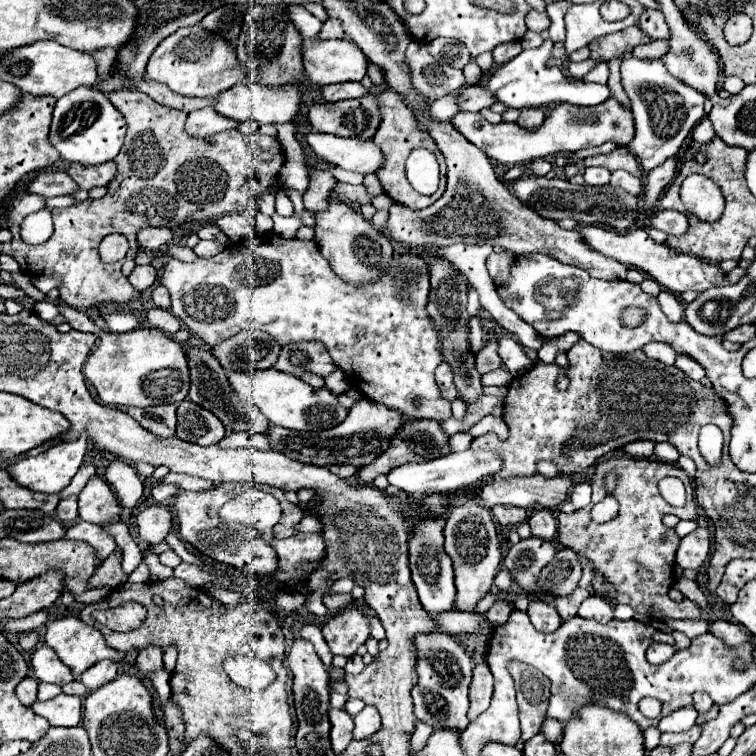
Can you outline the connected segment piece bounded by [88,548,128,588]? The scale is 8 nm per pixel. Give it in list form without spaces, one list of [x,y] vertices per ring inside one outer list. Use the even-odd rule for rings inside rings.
[[[116,548],[116,552],[112,552],[102,566],[94,572],[94,576],[88,580],[88,588],[98,588],[98,586],[110,586],[110,588],[118,588],[120,584],[124,584],[128,580],[128,576],[122,572],[120,568],[120,548]]]

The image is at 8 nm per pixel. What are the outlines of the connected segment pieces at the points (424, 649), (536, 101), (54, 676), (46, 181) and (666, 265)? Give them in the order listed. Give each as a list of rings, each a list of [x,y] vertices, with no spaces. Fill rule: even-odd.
[[[422,632],[414,636],[416,646],[416,674],[418,684],[412,688],[414,716],[436,728],[460,728],[468,726],[468,686],[472,680],[472,660],[468,650],[456,642],[454,636],[444,632]]]
[[[544,40],[544,44],[540,48],[532,48],[532,50],[524,50],[520,52],[516,58],[512,58],[510,62],[492,68],[488,74],[484,74],[484,78],[478,82],[480,86],[484,86],[496,102],[502,102],[508,108],[540,108],[540,106],[550,106],[550,104],[574,104],[574,106],[594,106],[604,102],[606,98],[610,98],[610,90],[606,84],[586,84],[582,80],[570,80],[566,76],[562,76],[562,70],[558,66],[550,64],[552,58],[552,40]]]
[[[42,644],[42,648],[32,650],[30,670],[32,670],[34,678],[40,682],[52,682],[52,684],[64,686],[74,680],[70,668],[60,662],[56,652],[48,644]]]
[[[40,172],[28,186],[28,192],[40,194],[46,198],[66,196],[66,194],[72,196],[76,190],[78,190],[78,184],[66,172]]]
[[[590,224],[590,226],[582,226],[578,230],[580,230],[582,240],[584,240],[586,246],[590,246],[592,250],[596,250],[596,252],[608,256],[608,258],[614,258],[614,260],[618,260],[626,266],[634,266],[638,270],[648,272],[660,286],[664,286],[666,290],[670,290],[674,294],[682,294],[686,290],[704,292],[704,290],[714,288],[714,286],[728,286],[728,284],[734,284],[736,280],[740,280],[740,276],[744,276],[744,268],[734,268],[728,274],[728,272],[722,272],[718,266],[708,264],[708,262],[704,262],[696,256],[680,254],[680,252],[668,248],[666,244],[658,244],[642,228],[620,234],[620,232],[604,228],[604,226]]]

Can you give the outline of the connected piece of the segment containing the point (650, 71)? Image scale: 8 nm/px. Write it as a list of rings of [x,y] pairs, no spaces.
[[[626,56],[620,64],[620,74],[622,86],[632,102],[632,114],[636,124],[636,134],[628,148],[638,156],[640,168],[644,172],[650,172],[678,154],[690,130],[704,114],[704,96],[694,88],[680,84],[680,80],[668,76],[662,60],[638,60]]]

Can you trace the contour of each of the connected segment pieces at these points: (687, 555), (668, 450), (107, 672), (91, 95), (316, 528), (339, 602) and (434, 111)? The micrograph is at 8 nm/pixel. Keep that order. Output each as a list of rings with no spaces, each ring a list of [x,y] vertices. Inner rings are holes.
[[[696,528],[688,536],[682,538],[680,548],[676,552],[676,564],[692,570],[698,570],[710,552],[710,532],[706,528]]]
[[[668,442],[656,443],[654,454],[658,460],[670,462],[670,464],[676,464],[678,458],[680,458],[680,452],[672,444],[668,444]]]
[[[102,660],[98,664],[94,664],[92,668],[88,668],[88,672],[84,672],[82,676],[82,684],[88,688],[88,692],[98,690],[100,686],[108,684],[110,680],[114,680],[118,676],[118,666],[112,660]]]
[[[84,86],[56,100],[50,124],[50,144],[58,150],[62,160],[76,162],[82,166],[98,166],[110,162],[118,156],[124,136],[126,136],[126,120],[110,104],[104,92],[96,92],[94,88]]]
[[[304,516],[300,524],[296,524],[296,532],[320,532],[320,520],[316,516]]]
[[[332,594],[332,596],[324,596],[322,602],[330,608],[330,610],[340,610],[342,606],[348,606],[352,602],[350,594]]]
[[[458,90],[452,92],[452,94],[448,94],[446,98],[440,98],[440,100],[434,100],[434,102],[432,102],[432,106],[430,106],[430,114],[432,114],[430,118],[432,118],[432,120],[442,122],[442,120],[452,118],[452,116],[458,112],[458,106],[456,106],[456,102],[454,102],[454,94],[458,94]]]

